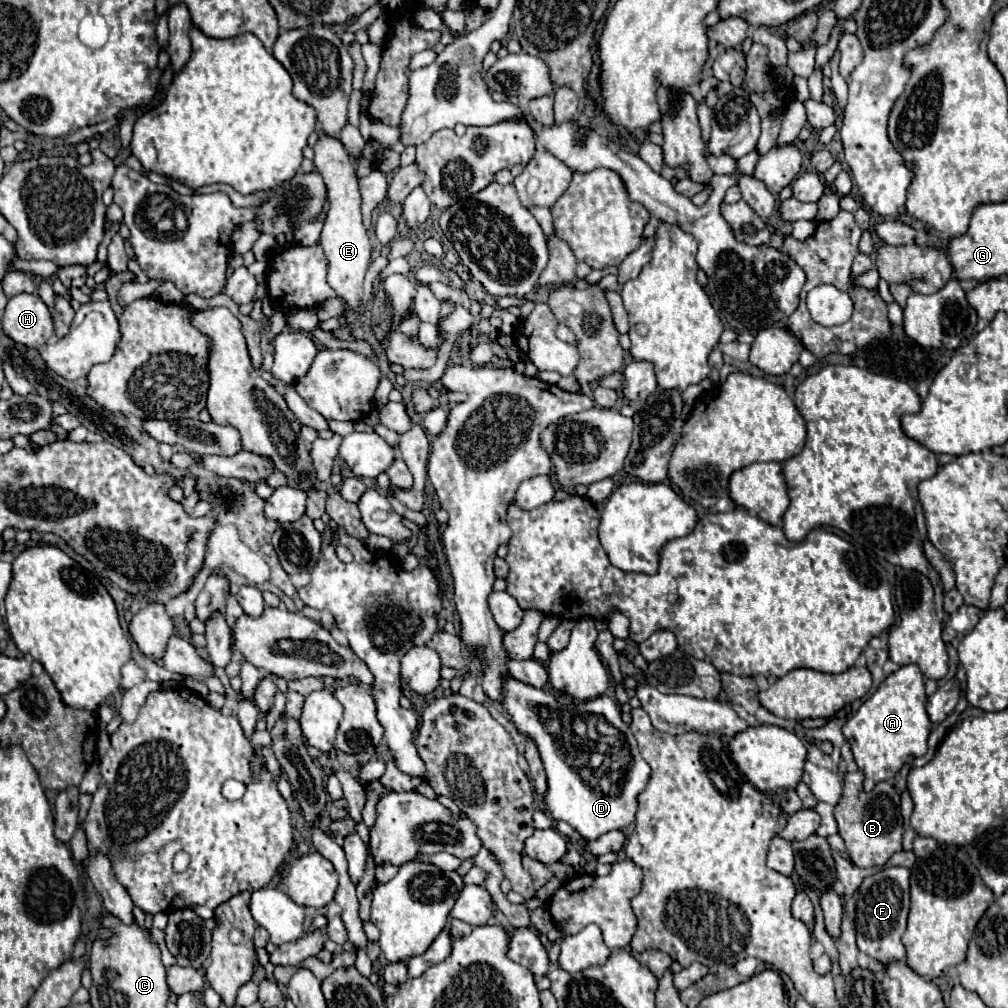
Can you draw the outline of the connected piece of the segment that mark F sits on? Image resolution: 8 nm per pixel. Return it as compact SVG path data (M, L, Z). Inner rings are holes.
M882 868L880 872L868 876L856 892L856 938L860 952L880 960L884 964L892 960L904 962L906 950L900 942L906 930L906 918L910 910L910 890L908 890L908 868Z

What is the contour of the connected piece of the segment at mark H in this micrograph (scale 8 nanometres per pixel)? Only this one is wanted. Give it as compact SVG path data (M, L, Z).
M16 294L8 300L2 328L6 336L28 348L40 348L54 334L48 306L38 294Z

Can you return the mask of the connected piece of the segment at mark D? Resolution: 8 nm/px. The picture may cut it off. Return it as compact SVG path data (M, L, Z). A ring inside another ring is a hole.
M510 674L504 676L504 700L502 708L510 714L514 726L534 740L540 758L546 768L548 776L548 792L546 792L546 806L554 820L564 820L584 840L598 838L600 834L616 828L626 828L634 822L636 814L636 796L646 788L650 766L640 756L636 738L630 736L628 726L620 718L620 708L608 696L598 696L596 700L578 702L572 708L562 708L554 694L546 690L532 688L524 682L518 682Z

